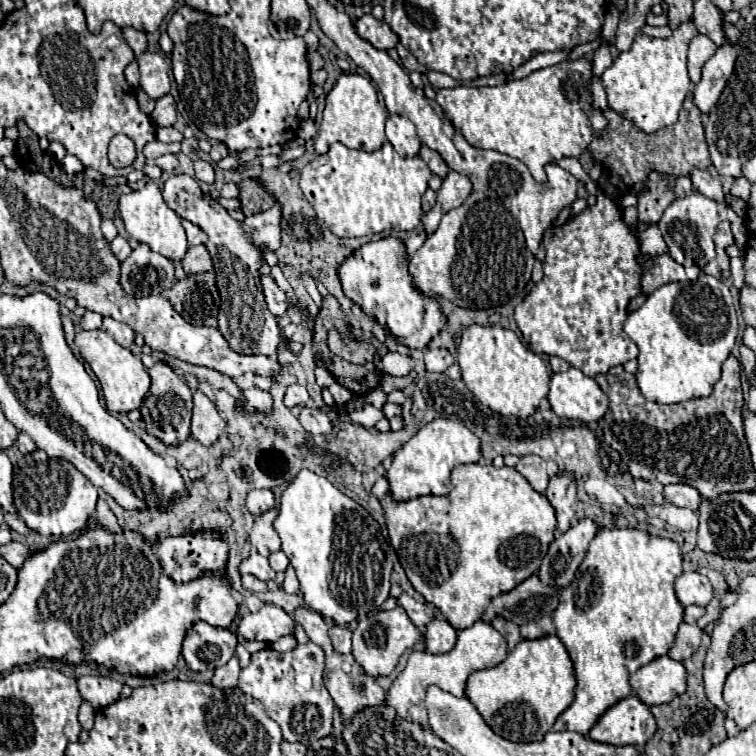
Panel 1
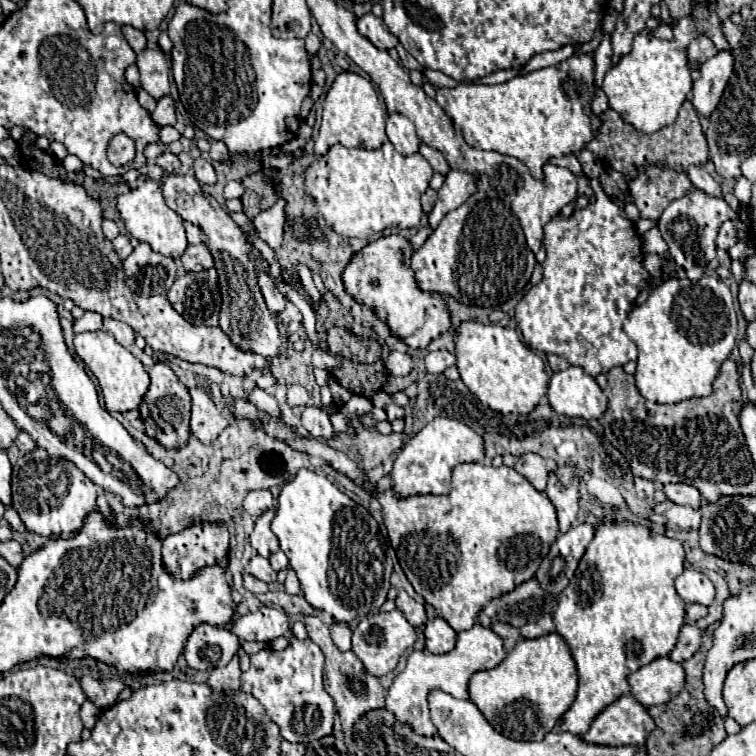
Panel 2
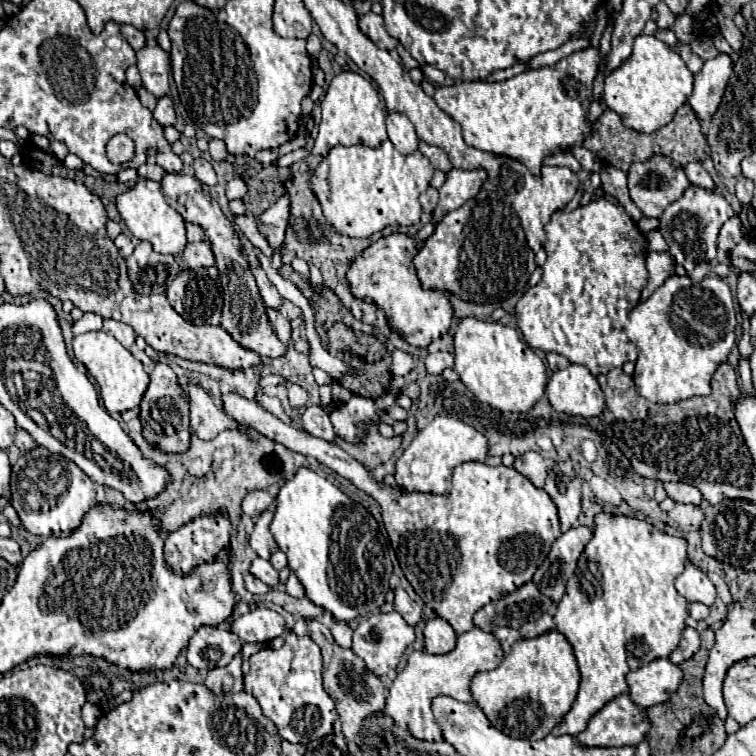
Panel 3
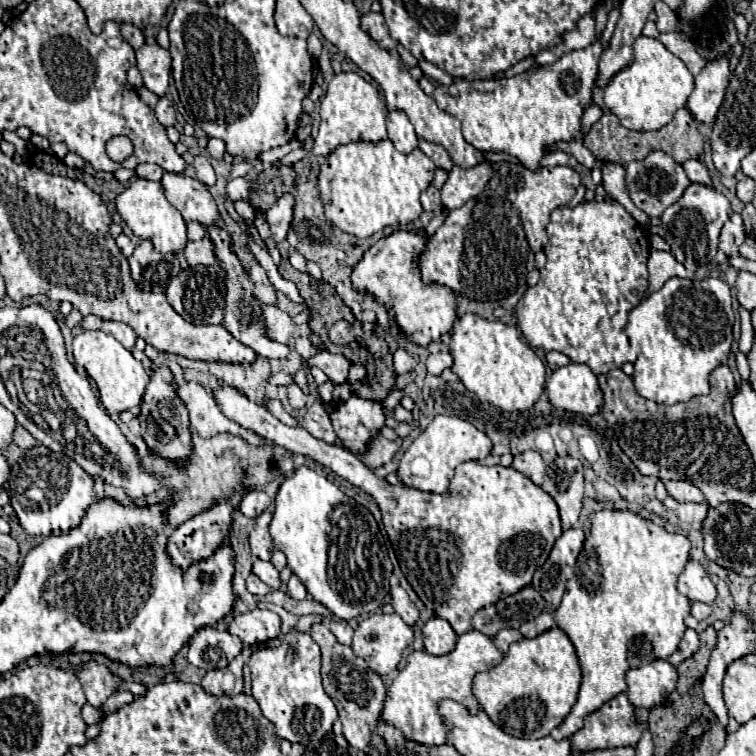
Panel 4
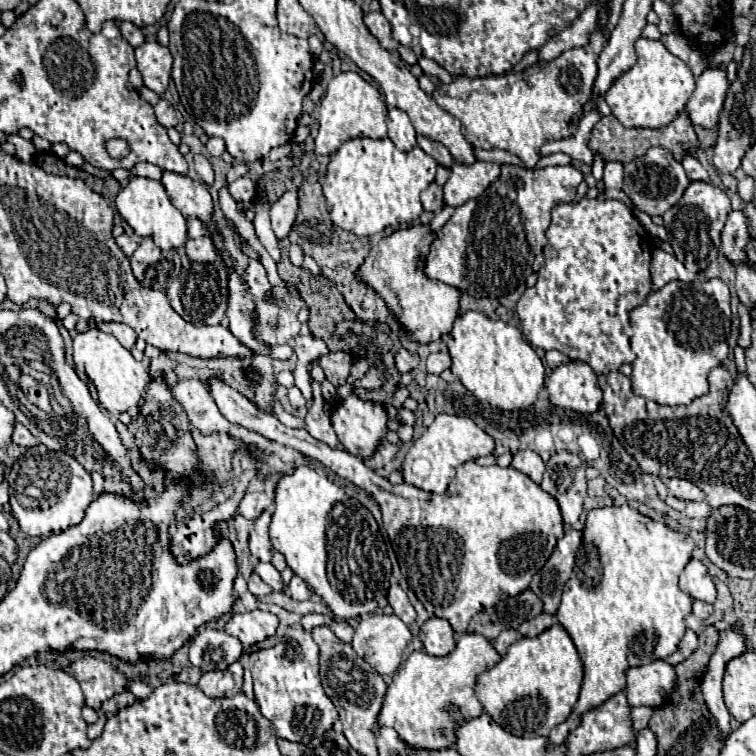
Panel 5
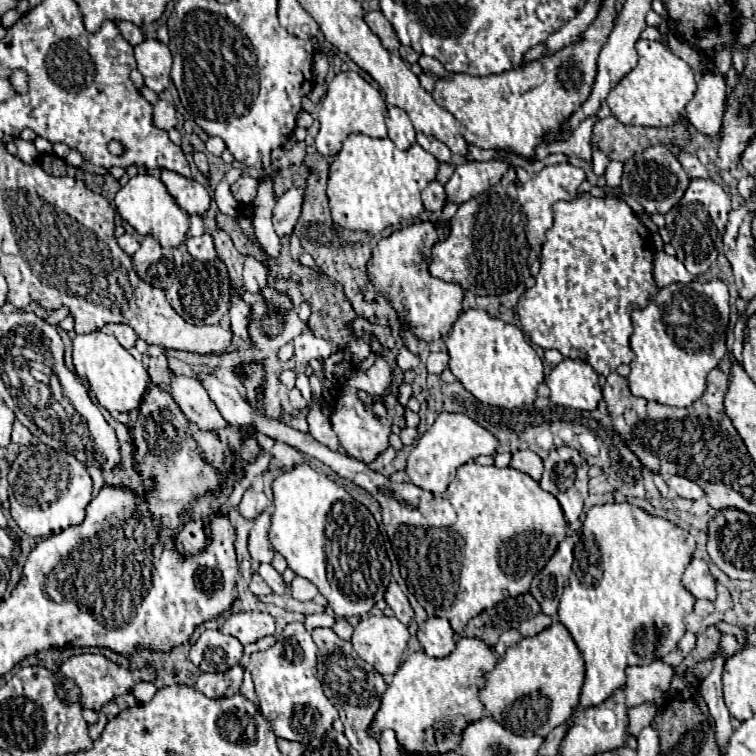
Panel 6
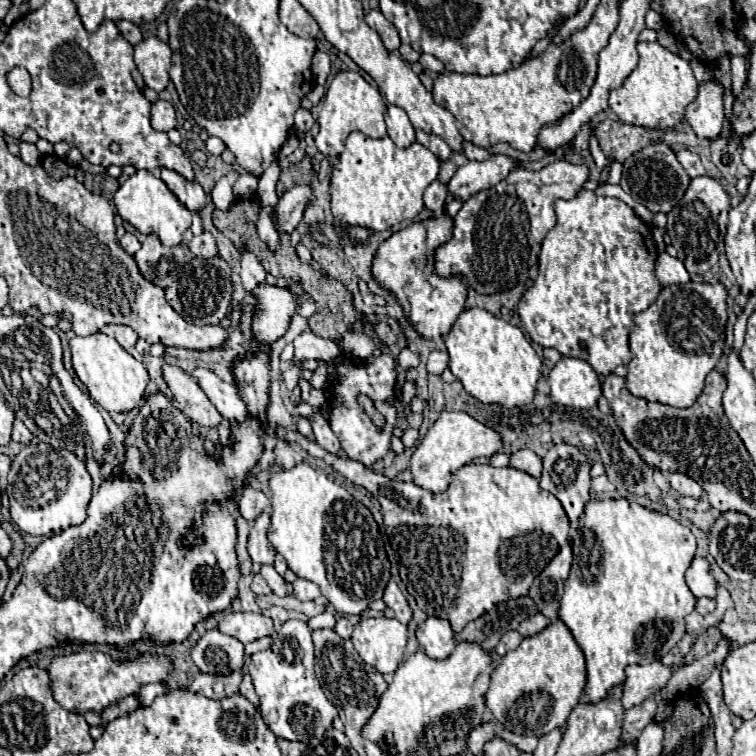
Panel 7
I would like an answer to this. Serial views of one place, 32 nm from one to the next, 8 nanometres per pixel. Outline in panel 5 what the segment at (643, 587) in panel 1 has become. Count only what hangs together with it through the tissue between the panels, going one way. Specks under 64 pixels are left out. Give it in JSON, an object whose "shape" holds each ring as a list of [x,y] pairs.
{"shape":[[[604,506],[588,512],[586,526],[582,532],[582,544],[576,554],[574,574],[570,576],[560,608],[556,612],[558,622],[566,628],[584,664],[584,684],[580,690],[578,704],[570,718],[556,726],[548,740],[556,746],[562,744],[572,728],[578,726],[578,716],[590,708],[604,704],[612,694],[626,688],[626,668],[650,664],[652,660],[666,658],[678,646],[684,636],[684,616],[692,612],[692,596],[680,592],[678,578],[684,566],[690,562],[694,540],[678,530],[668,528],[664,522],[656,522],[636,508],[624,506]]]}

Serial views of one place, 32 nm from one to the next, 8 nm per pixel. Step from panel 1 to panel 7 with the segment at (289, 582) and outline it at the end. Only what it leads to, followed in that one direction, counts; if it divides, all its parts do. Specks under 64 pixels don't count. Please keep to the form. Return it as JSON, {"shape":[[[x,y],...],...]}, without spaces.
{"shape":[[[298,578],[294,584],[294,596],[298,600],[316,600],[320,594],[320,588],[316,588],[316,584],[312,584],[310,580],[304,580],[304,578]]]}

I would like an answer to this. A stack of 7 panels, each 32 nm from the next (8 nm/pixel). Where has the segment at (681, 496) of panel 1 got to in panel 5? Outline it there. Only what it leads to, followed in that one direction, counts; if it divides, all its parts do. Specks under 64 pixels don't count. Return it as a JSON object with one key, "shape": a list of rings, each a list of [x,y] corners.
{"shape":[[[666,478],[664,484],[668,486],[668,490],[676,498],[682,498],[682,500],[704,500],[704,492],[696,484],[692,484],[690,480],[684,480],[684,478]]]}

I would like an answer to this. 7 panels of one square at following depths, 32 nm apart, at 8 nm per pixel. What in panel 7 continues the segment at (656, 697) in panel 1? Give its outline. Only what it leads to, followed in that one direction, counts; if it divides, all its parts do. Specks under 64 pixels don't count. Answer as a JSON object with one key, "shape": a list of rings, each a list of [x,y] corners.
{"shape":[[[660,660],[640,666],[632,664],[626,668],[626,680],[622,684],[622,706],[634,708],[642,704],[648,696],[658,692],[672,676],[672,670],[664,666]]]}

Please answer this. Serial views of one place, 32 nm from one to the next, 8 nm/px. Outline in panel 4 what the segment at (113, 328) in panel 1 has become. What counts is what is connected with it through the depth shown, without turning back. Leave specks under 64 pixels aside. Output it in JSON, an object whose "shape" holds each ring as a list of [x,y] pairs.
{"shape":[[[104,322],[102,332],[112,334],[128,350],[132,350],[132,346],[136,342],[136,332],[128,324],[122,324],[122,322]]]}

